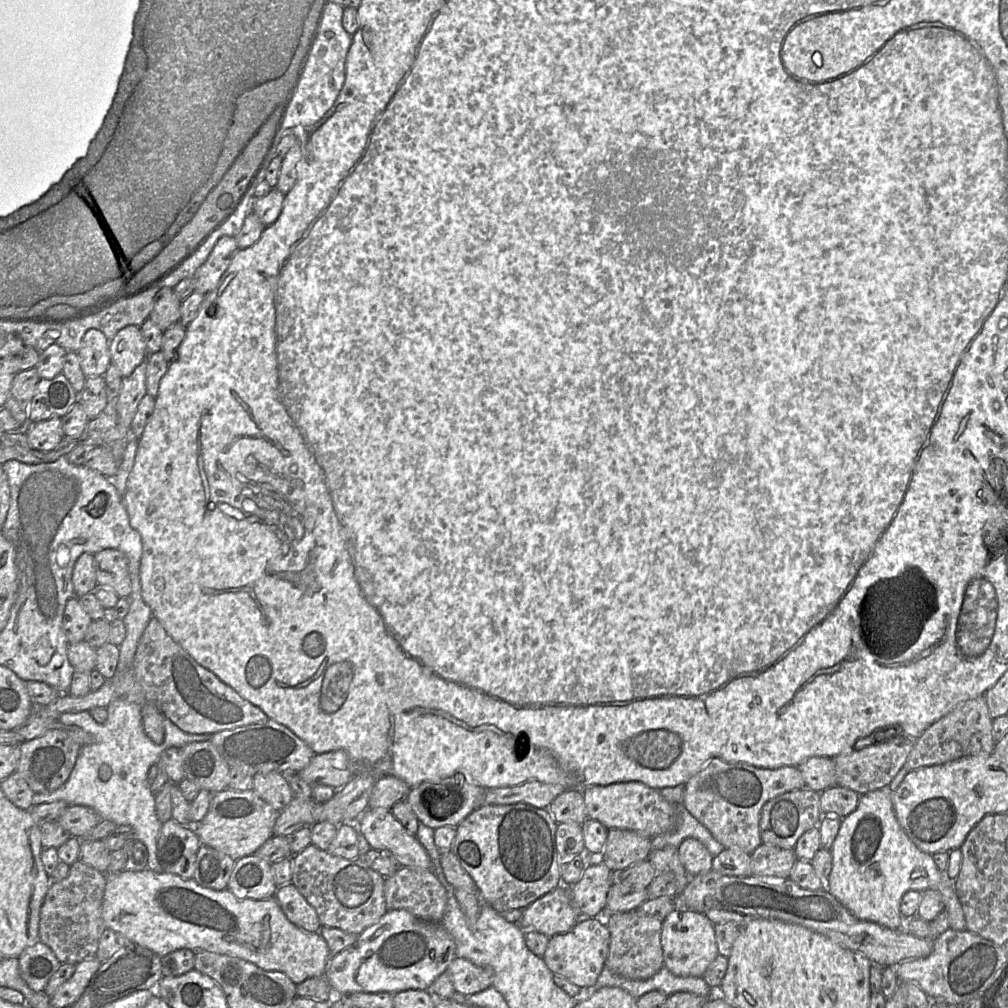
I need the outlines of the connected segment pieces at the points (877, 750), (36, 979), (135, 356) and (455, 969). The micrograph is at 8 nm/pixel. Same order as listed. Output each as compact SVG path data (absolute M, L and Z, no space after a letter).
M893 732L879 734L880 742L838 755L833 759L836 772L836 786L849 788L860 795L888 786L904 766L908 755L918 738L894 736Z
M38 942L24 950L18 957L18 965L26 984L36 992L43 992L62 963L48 946Z
M130 325L121 329L110 342L110 356L122 377L130 376L148 356L141 327Z
M456 957L448 966L456 992L465 996L479 993L492 986L493 974L490 968L480 967L467 959Z

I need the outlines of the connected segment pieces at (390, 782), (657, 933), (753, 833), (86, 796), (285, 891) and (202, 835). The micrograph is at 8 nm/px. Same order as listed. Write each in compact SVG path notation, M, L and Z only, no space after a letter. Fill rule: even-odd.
M383 776L375 781L370 795L368 809L391 808L401 800L404 800L410 791L410 787L395 776Z
M633 910L608 914L606 925L610 933L610 942L605 967L612 973L630 980L646 980L664 966L661 920Z
M712 758L685 783L682 805L724 848L738 848L751 855L762 844L759 820L763 805L781 794L804 787L797 766L766 769Z
M118 698L110 702L106 709L108 717L102 724L97 723L89 711L63 713L59 716L59 726L79 726L94 737L94 742L81 747L68 780L51 793L35 793L32 804L35 806L63 800L68 805L92 808L101 820L110 820L117 826L131 826L135 832L134 839L141 841L147 848L147 868L153 872L162 873L164 870L157 858L157 842L163 823L156 816L155 796L151 793L151 784L147 779L148 770L152 765L157 764L160 755L167 748L182 748L191 742L210 741L212 734L183 732L171 720L164 717L164 740L162 744L157 745L144 732L141 705ZM102 765L108 765L112 770L112 776L107 781L102 781L98 776Z
M292 883L279 886L274 897L291 923L309 932L320 931L321 923L316 910Z
M227 788L212 795L207 814L193 828L202 844L223 852L237 861L254 854L273 836L279 814L280 811L259 798L253 790L235 791Z

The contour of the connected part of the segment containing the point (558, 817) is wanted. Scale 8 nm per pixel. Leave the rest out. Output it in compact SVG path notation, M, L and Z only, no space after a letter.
M566 789L552 801L549 811L557 823L576 822L582 825L588 818L580 789Z

